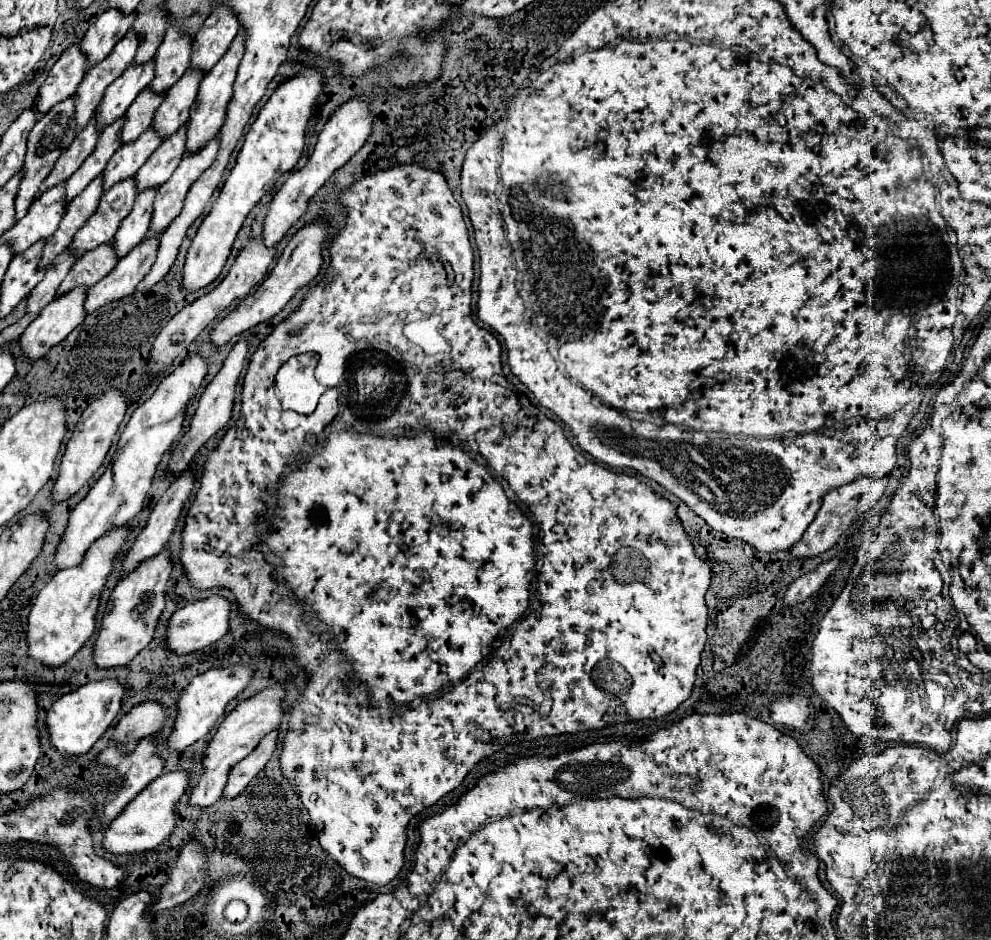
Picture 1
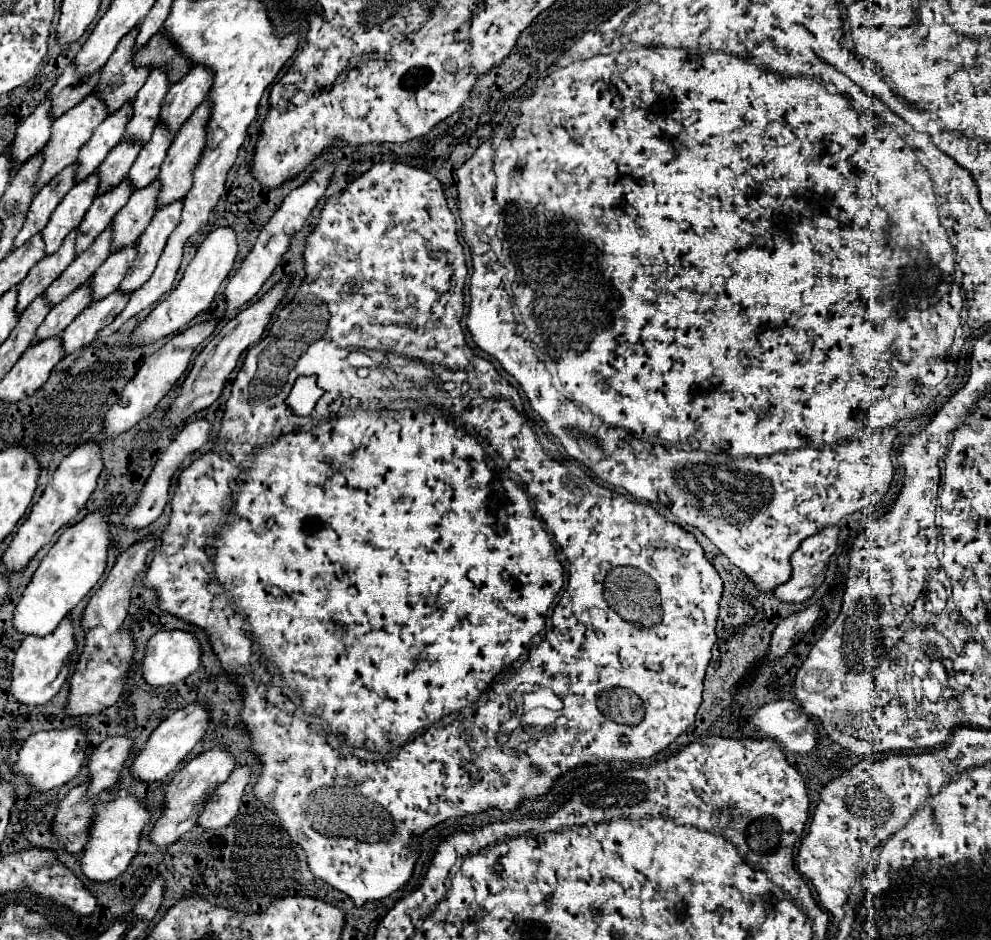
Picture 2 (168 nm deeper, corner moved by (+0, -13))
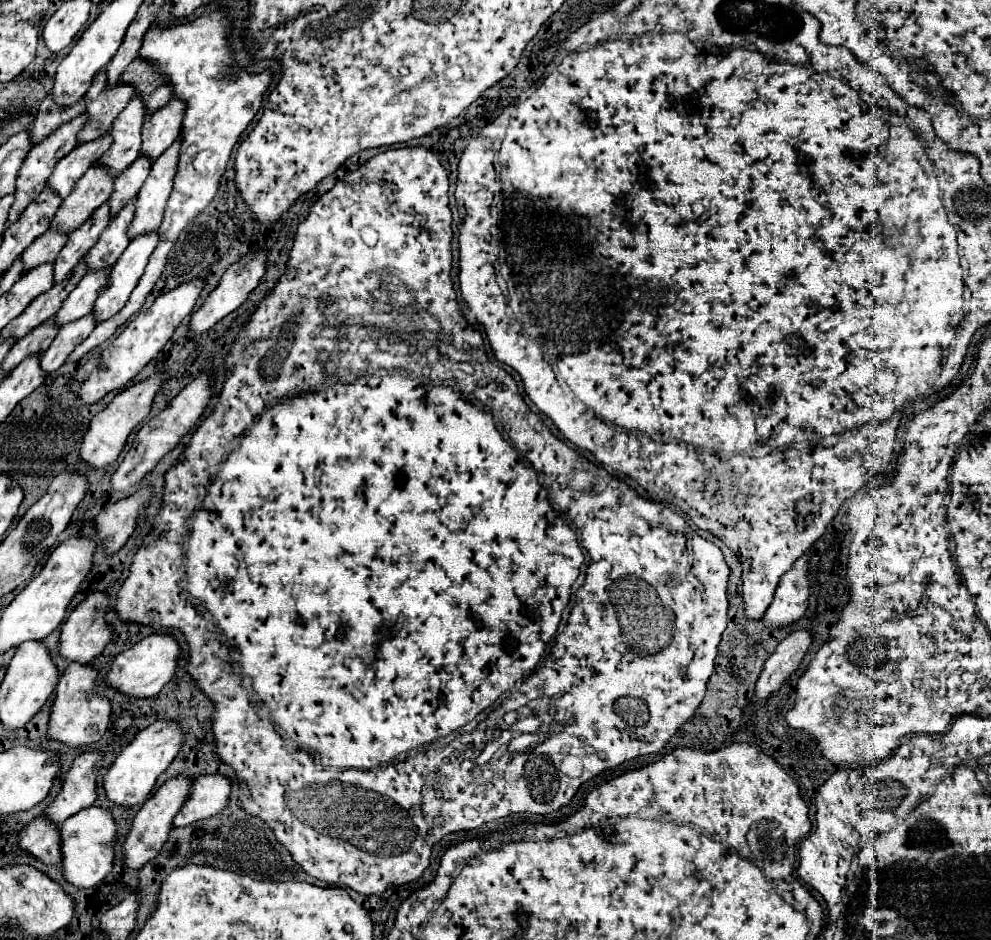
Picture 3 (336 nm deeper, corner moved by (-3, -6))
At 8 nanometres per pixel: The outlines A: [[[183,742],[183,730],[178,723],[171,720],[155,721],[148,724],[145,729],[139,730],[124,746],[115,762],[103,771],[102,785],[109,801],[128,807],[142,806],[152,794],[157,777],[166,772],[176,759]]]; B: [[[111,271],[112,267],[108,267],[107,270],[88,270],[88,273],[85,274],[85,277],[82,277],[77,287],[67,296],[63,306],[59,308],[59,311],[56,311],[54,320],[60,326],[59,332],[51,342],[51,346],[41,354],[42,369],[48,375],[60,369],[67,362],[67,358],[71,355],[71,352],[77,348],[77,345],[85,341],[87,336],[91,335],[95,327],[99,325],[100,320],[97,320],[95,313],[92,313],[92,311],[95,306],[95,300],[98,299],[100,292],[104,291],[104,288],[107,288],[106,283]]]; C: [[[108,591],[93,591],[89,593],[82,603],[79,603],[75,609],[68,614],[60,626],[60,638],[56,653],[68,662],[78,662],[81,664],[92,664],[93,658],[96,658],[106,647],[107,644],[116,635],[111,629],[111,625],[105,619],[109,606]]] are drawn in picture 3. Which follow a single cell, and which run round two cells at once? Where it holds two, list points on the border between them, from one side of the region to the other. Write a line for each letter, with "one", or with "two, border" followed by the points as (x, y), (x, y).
A: one
B: two, border (91, 312), (75, 320), (60, 326)
C: one

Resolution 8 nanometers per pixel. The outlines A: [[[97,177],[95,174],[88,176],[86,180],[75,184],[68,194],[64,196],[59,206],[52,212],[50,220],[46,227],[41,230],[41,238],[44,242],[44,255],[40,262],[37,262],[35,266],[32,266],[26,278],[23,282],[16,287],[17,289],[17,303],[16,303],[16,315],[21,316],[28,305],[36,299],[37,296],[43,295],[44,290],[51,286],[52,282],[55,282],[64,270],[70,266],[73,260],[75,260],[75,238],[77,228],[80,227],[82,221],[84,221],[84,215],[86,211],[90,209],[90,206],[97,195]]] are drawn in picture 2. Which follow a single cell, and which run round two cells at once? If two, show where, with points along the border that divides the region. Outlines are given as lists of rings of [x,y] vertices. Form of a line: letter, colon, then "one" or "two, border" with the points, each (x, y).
A: two, border (76, 230), (74, 229), (53, 253), (45, 255)

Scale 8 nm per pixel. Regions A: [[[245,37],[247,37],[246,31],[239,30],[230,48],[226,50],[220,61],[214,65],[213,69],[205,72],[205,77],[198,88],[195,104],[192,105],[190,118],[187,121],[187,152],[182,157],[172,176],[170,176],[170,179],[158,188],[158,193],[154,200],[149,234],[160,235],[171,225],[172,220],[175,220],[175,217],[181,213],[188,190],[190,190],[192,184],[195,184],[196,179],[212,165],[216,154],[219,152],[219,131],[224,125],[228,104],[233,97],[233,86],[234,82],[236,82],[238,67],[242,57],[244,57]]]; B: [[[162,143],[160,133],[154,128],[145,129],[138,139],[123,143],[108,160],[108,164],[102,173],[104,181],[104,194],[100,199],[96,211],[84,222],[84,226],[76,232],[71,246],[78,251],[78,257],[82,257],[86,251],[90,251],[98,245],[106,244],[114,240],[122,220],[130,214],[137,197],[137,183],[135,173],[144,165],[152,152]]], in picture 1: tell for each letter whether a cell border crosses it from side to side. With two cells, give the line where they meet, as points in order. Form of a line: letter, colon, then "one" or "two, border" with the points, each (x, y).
A: two, border (218, 136), (213, 136), (195, 151), (187, 152)
B: two, border (134, 176), (127, 176), (105, 190)

